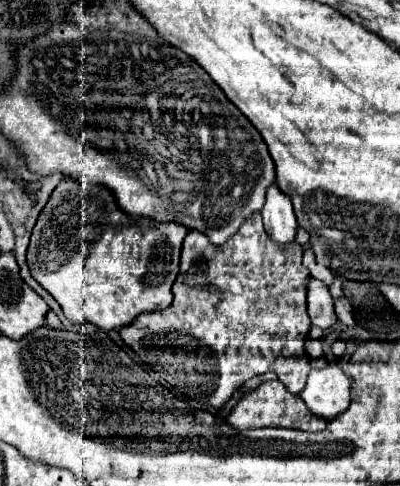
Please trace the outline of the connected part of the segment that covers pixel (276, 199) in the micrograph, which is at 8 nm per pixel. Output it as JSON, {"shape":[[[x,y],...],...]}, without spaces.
{"shape":[[[273,184],[271,190],[267,190],[267,202],[263,206],[263,224],[265,232],[271,240],[275,240],[279,246],[287,246],[295,240],[297,234],[297,220],[293,214],[293,206],[287,194],[279,192],[277,184]]]}

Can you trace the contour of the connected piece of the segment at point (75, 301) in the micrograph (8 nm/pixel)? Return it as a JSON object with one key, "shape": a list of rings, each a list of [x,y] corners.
{"shape":[[[63,178],[33,228],[27,264],[31,276],[59,302],[65,318],[79,324],[89,322],[99,330],[109,332],[131,324],[143,312],[155,312],[171,306],[171,286],[179,274],[179,254],[185,236],[187,230],[179,224],[131,220],[119,210],[113,194],[103,186],[83,188],[79,182]]]}

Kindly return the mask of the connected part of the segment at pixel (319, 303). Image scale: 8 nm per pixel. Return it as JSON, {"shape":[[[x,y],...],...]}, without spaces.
{"shape":[[[309,278],[307,284],[307,312],[313,326],[319,326],[323,330],[337,324],[337,316],[333,310],[333,298],[329,294],[329,288],[315,278]]]}

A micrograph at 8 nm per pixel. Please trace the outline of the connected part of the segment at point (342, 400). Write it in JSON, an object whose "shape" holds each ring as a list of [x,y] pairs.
{"shape":[[[331,362],[323,370],[311,370],[301,400],[311,414],[329,422],[349,408],[349,386],[351,382],[343,370]]]}

